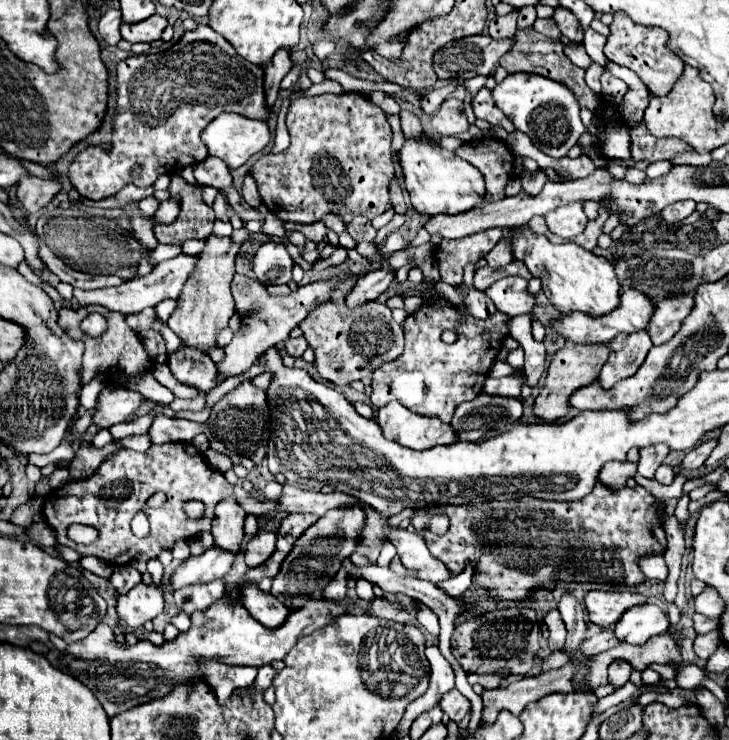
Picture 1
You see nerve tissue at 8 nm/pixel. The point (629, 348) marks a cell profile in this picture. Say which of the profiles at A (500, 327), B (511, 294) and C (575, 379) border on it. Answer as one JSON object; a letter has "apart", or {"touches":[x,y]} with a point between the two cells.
{"A":"apart","B":"apart","C":{"touches":[604,363]}}

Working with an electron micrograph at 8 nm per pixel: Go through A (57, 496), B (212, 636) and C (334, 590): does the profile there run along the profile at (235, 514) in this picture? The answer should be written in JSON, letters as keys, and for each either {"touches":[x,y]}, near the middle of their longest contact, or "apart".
{"A":{"touches":[213,516]},"B":"apart","C":"apart"}

